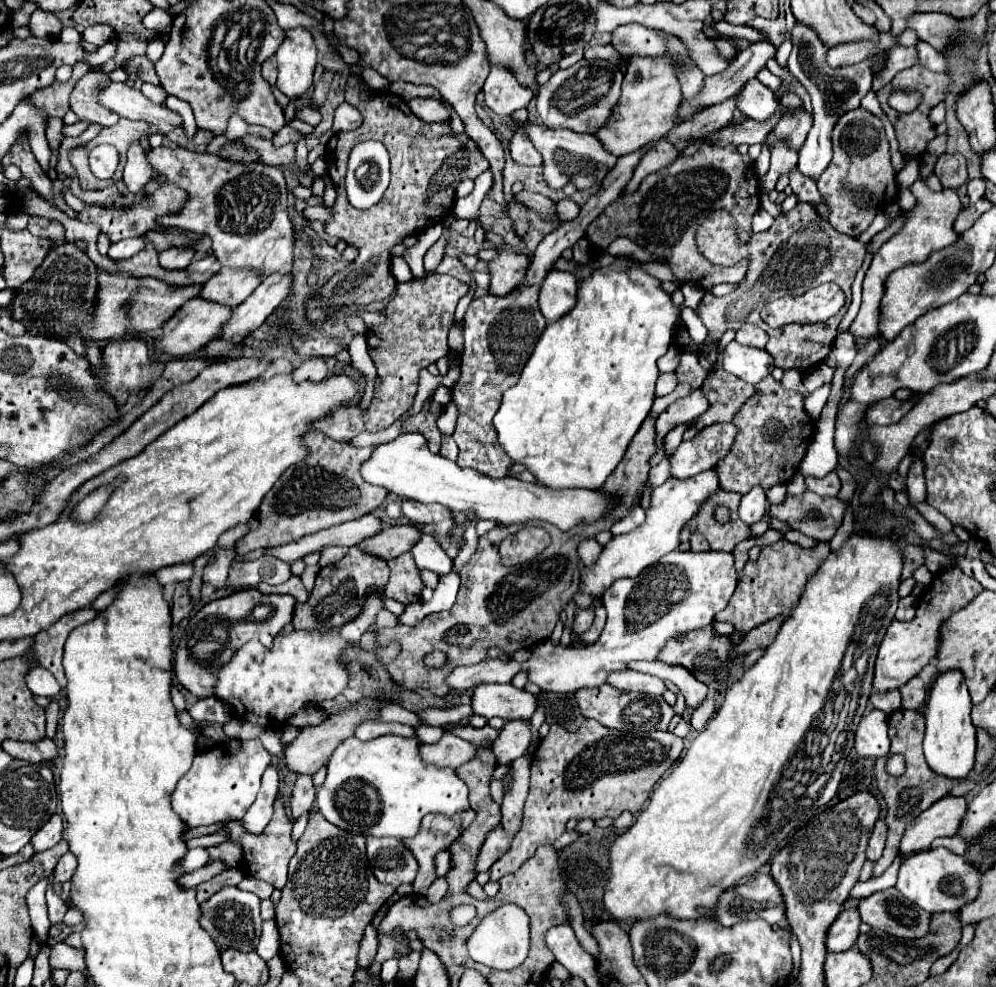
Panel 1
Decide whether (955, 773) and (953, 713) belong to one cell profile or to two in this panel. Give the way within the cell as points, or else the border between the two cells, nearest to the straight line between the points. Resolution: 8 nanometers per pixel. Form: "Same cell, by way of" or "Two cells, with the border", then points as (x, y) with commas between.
Same cell, by way of (952, 766)

